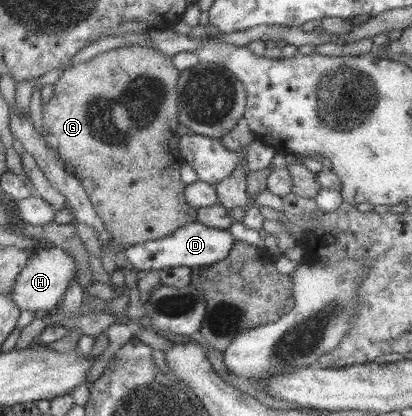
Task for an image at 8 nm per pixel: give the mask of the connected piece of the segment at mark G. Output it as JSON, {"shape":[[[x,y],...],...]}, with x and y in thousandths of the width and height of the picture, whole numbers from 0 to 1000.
{"shape":[[[333,106],[284,113],[240,127],[189,156],[170,154],[153,163],[148,180],[129,204],[124,238],[100,260],[102,334],[141,368],[150,385],[180,401],[175,416],[197,438],[231,514],[248,526],[250,546],[255,555],[262,555],[272,594],[306,596],[318,587],[391,575],[415,565],[432,546],[476,531],[478,502],[464,500],[449,486],[447,440],[437,435],[439,375],[430,322],[430,308],[437,298],[430,291],[430,219],[425,219],[430,190],[434,190],[434,171],[420,163],[410,135],[391,132],[379,118]]]}

